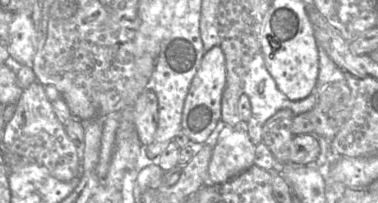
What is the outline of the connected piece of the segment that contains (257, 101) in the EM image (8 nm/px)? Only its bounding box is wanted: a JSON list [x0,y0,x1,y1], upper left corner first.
[242,52,319,125]

